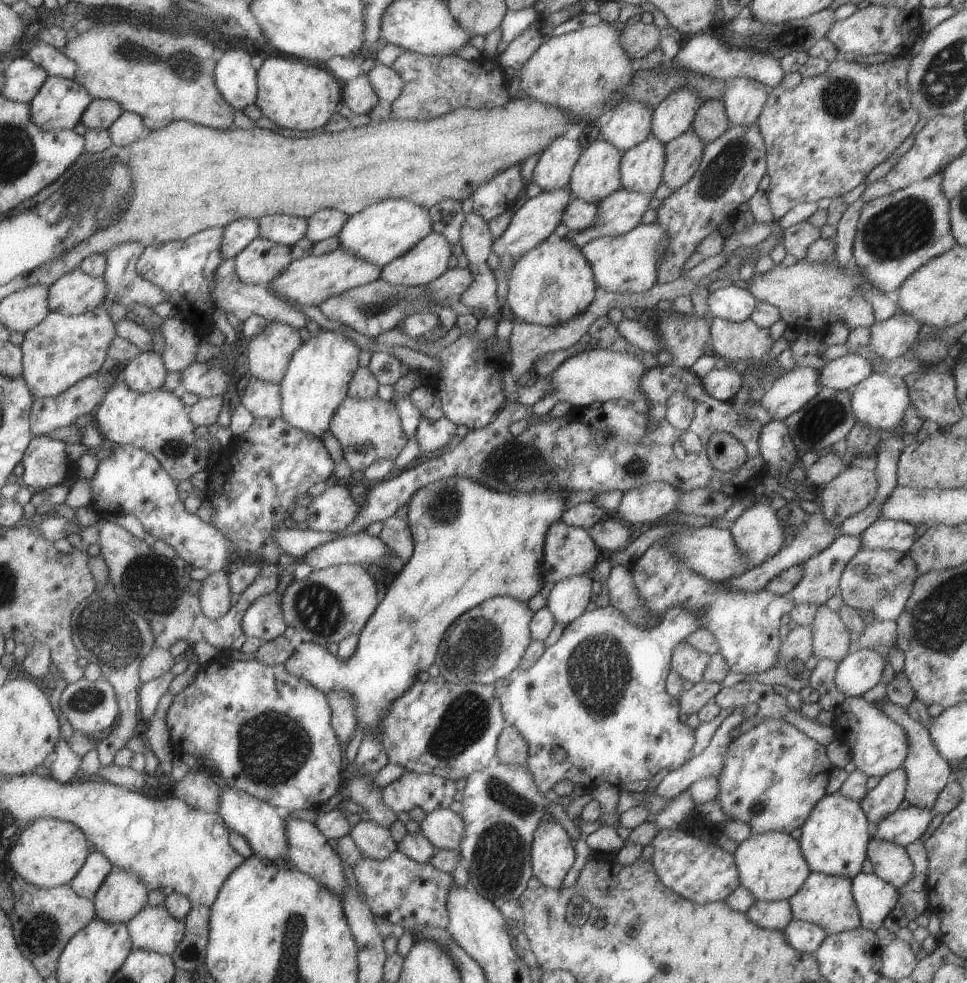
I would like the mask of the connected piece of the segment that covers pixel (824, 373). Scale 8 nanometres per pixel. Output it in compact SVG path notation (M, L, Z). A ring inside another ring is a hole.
M849 352L842 357L829 361L820 370L818 382L820 382L822 389L848 391L872 373L871 360Z

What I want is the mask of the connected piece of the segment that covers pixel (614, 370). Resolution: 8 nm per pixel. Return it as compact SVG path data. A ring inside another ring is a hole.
M589 349L588 351L570 356L570 358L564 360L561 366L558 366L558 368L547 377L548 381L552 384L553 390L546 394L545 398L539 399L538 402L530 406L530 409L536 415L544 417L558 402L566 402L566 404L570 404L570 406L574 408L588 408L595 402L605 403L606 401L624 398L624 400L628 400L640 414L644 414L646 410L651 408L651 402L646 400L644 392L640 390L640 380L646 372L647 368L644 366L642 358L638 358L638 356L632 356L632 354L628 354L628 352Z

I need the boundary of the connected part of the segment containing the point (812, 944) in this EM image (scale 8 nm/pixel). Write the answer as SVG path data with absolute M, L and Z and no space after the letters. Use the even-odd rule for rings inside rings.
M794 919L788 923L788 926L783 931L786 942L794 950L804 952L804 954L814 954L827 937L826 932L820 926Z

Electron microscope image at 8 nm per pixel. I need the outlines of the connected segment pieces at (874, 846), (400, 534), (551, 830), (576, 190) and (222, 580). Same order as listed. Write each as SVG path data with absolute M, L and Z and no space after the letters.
M873 837L868 843L867 854L875 875L897 889L914 876L914 866L904 846Z
M391 516L384 522L382 531L379 534L380 540L391 548L398 558L407 563L414 554L414 542L409 523L398 516Z
M542 820L533 835L534 876L542 885L559 889L576 860L575 842L558 820Z
M602 137L583 149L571 174L571 193L599 205L621 187L620 164L623 152Z
M218 570L211 573L208 578L202 581L200 592L200 604L204 614L209 619L218 620L224 615L231 615L232 588L227 571Z

